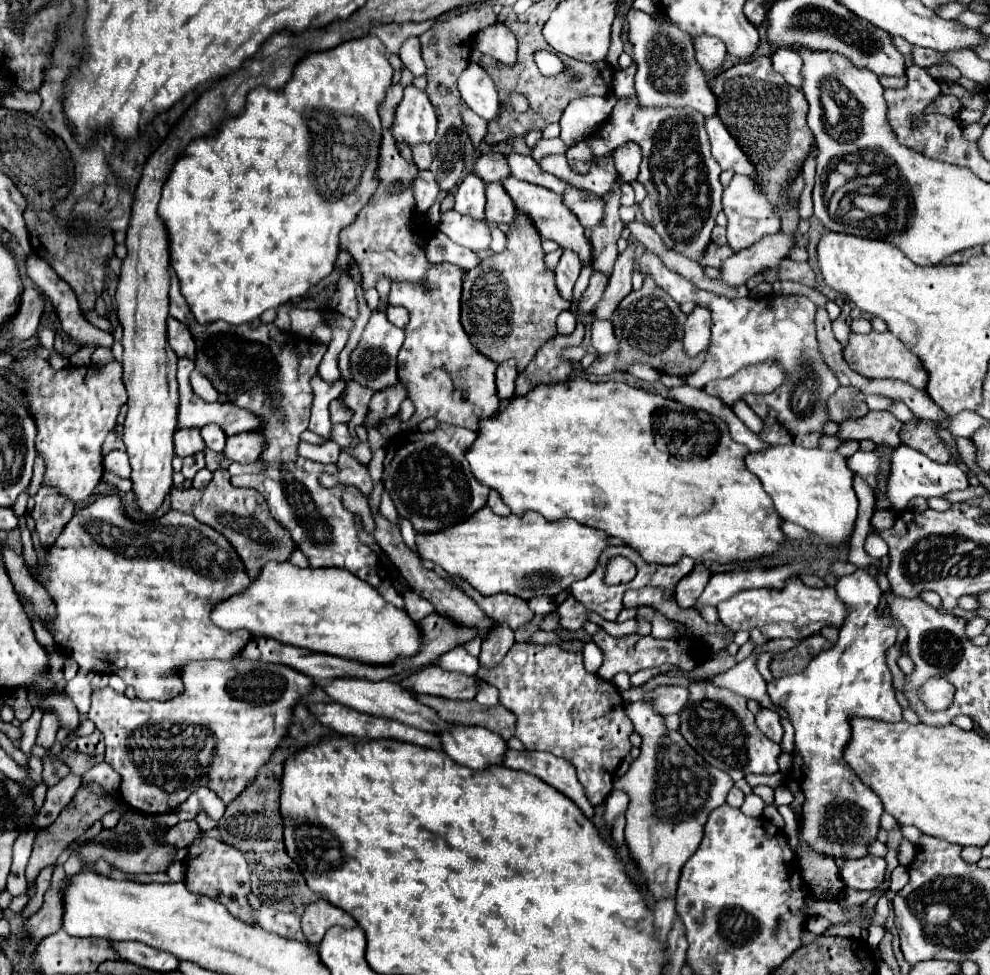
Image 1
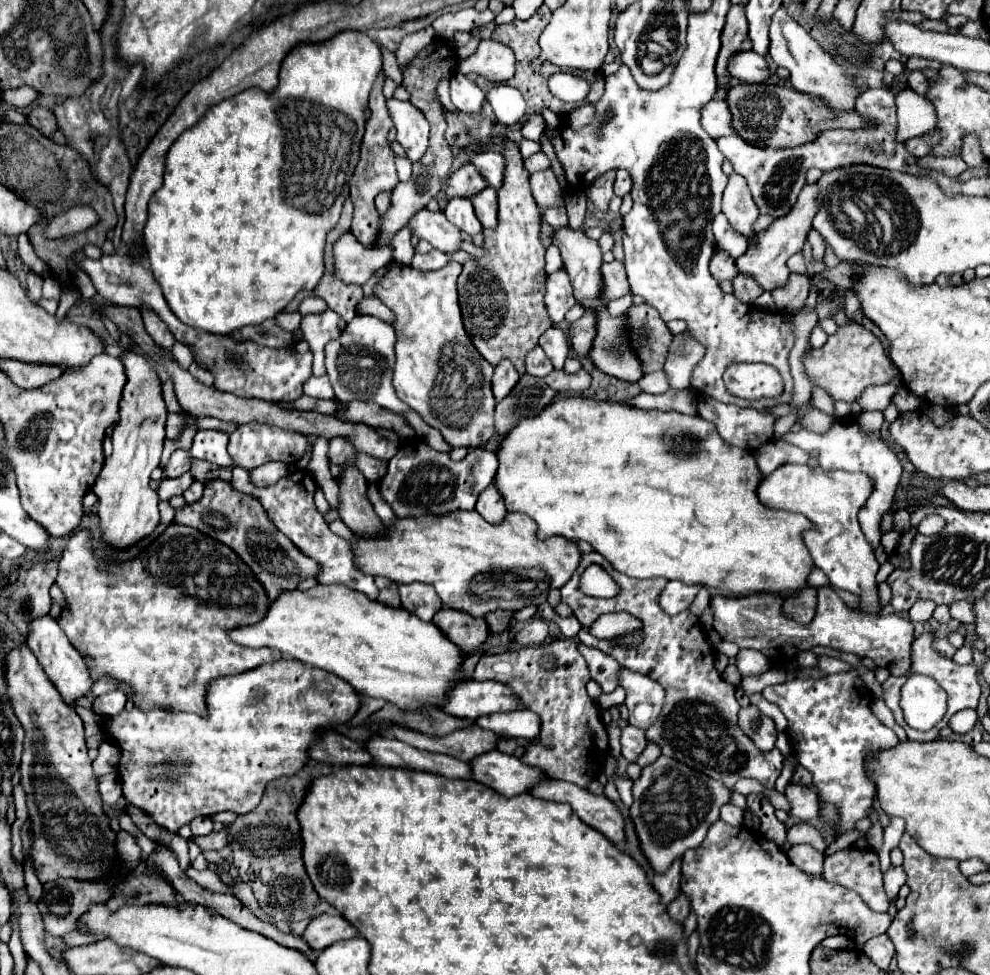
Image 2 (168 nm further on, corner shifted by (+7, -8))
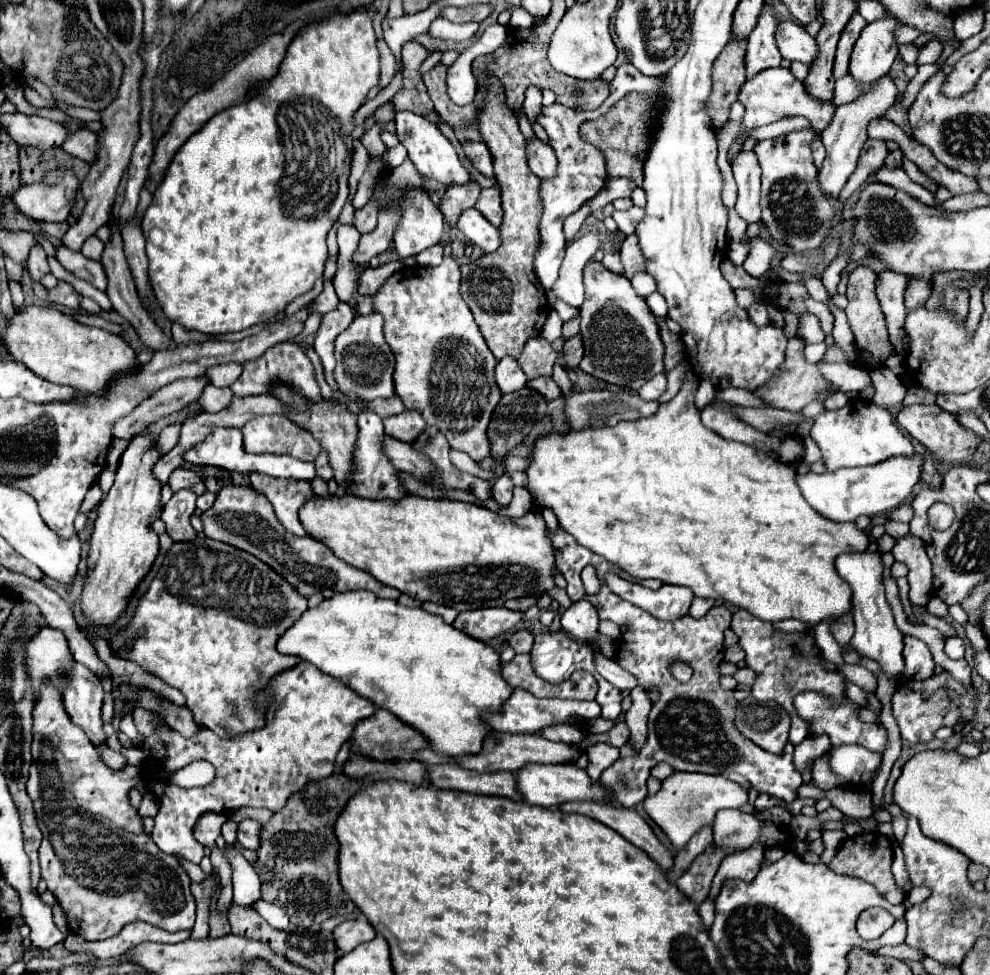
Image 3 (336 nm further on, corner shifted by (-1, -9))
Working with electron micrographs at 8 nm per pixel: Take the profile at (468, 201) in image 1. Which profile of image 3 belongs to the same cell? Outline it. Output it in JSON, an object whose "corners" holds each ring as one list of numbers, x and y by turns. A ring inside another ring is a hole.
{"corners":[[469,208,461,214,457,228,465,234,465,238,473,246,479,246,485,254,497,250,501,244,499,230,489,220,485,220,485,216,481,212,477,212,475,208]]}

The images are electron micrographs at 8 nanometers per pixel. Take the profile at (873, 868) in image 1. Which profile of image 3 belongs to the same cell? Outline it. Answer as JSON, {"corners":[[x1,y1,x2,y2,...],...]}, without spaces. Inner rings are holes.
{"corners":[[863,832,853,838,845,838,843,844,839,846,835,858,831,860,829,868,837,874,849,874,857,876,869,884,873,884,891,904,899,904,903,900,901,888,895,884,895,878,891,874,891,864,893,864,893,846,889,838,885,838,879,832]]}

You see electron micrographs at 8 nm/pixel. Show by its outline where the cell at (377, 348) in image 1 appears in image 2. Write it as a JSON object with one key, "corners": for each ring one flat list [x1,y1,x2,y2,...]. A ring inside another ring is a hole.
{"corners":[[361,315,355,317,341,333,341,339,333,341,327,345,327,355,325,355,325,367,327,375,331,379,331,385,335,389,335,399,341,403,349,403,353,399,359,401,371,401,377,403,383,409,389,409,397,415,403,415,405,421,415,429,417,437,423,439,427,445,431,445,437,451,449,451,451,447,441,439,441,433,433,427,429,427,419,415,415,415,401,399,395,395,395,389,391,385,393,377,393,365,395,365,395,331,391,325,383,323,377,317,371,315]]}

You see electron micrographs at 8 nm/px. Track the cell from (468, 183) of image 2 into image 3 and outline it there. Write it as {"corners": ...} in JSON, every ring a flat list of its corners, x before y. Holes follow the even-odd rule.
{"corners":[[477,182,467,184,467,186,447,188,443,198,441,198,441,204,439,204,439,208,441,208,443,216,445,216,445,222,449,226,455,226,461,212,475,206,475,202,479,198,479,192,481,192,481,188,479,188]]}

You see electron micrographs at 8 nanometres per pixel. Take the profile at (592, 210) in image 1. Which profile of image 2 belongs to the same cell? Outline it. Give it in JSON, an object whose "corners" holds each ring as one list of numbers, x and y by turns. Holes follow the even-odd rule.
{"corners":[[541,171,541,173,533,173,529,177,531,181,531,191,533,191,533,197,539,205,541,211,545,211,547,207,565,207,567,201,561,193,561,187,553,175,553,171]]}

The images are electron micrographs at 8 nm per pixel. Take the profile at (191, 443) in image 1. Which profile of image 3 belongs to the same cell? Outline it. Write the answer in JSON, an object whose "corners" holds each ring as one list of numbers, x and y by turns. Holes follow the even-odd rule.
{"corners":[[187,468,173,470,173,474,169,478,169,486,171,486,173,494,179,492,179,490,183,490,183,488,193,490,197,496,201,496,205,492,205,484,203,484,201,476,197,472,193,472,193,470,187,470]]}

